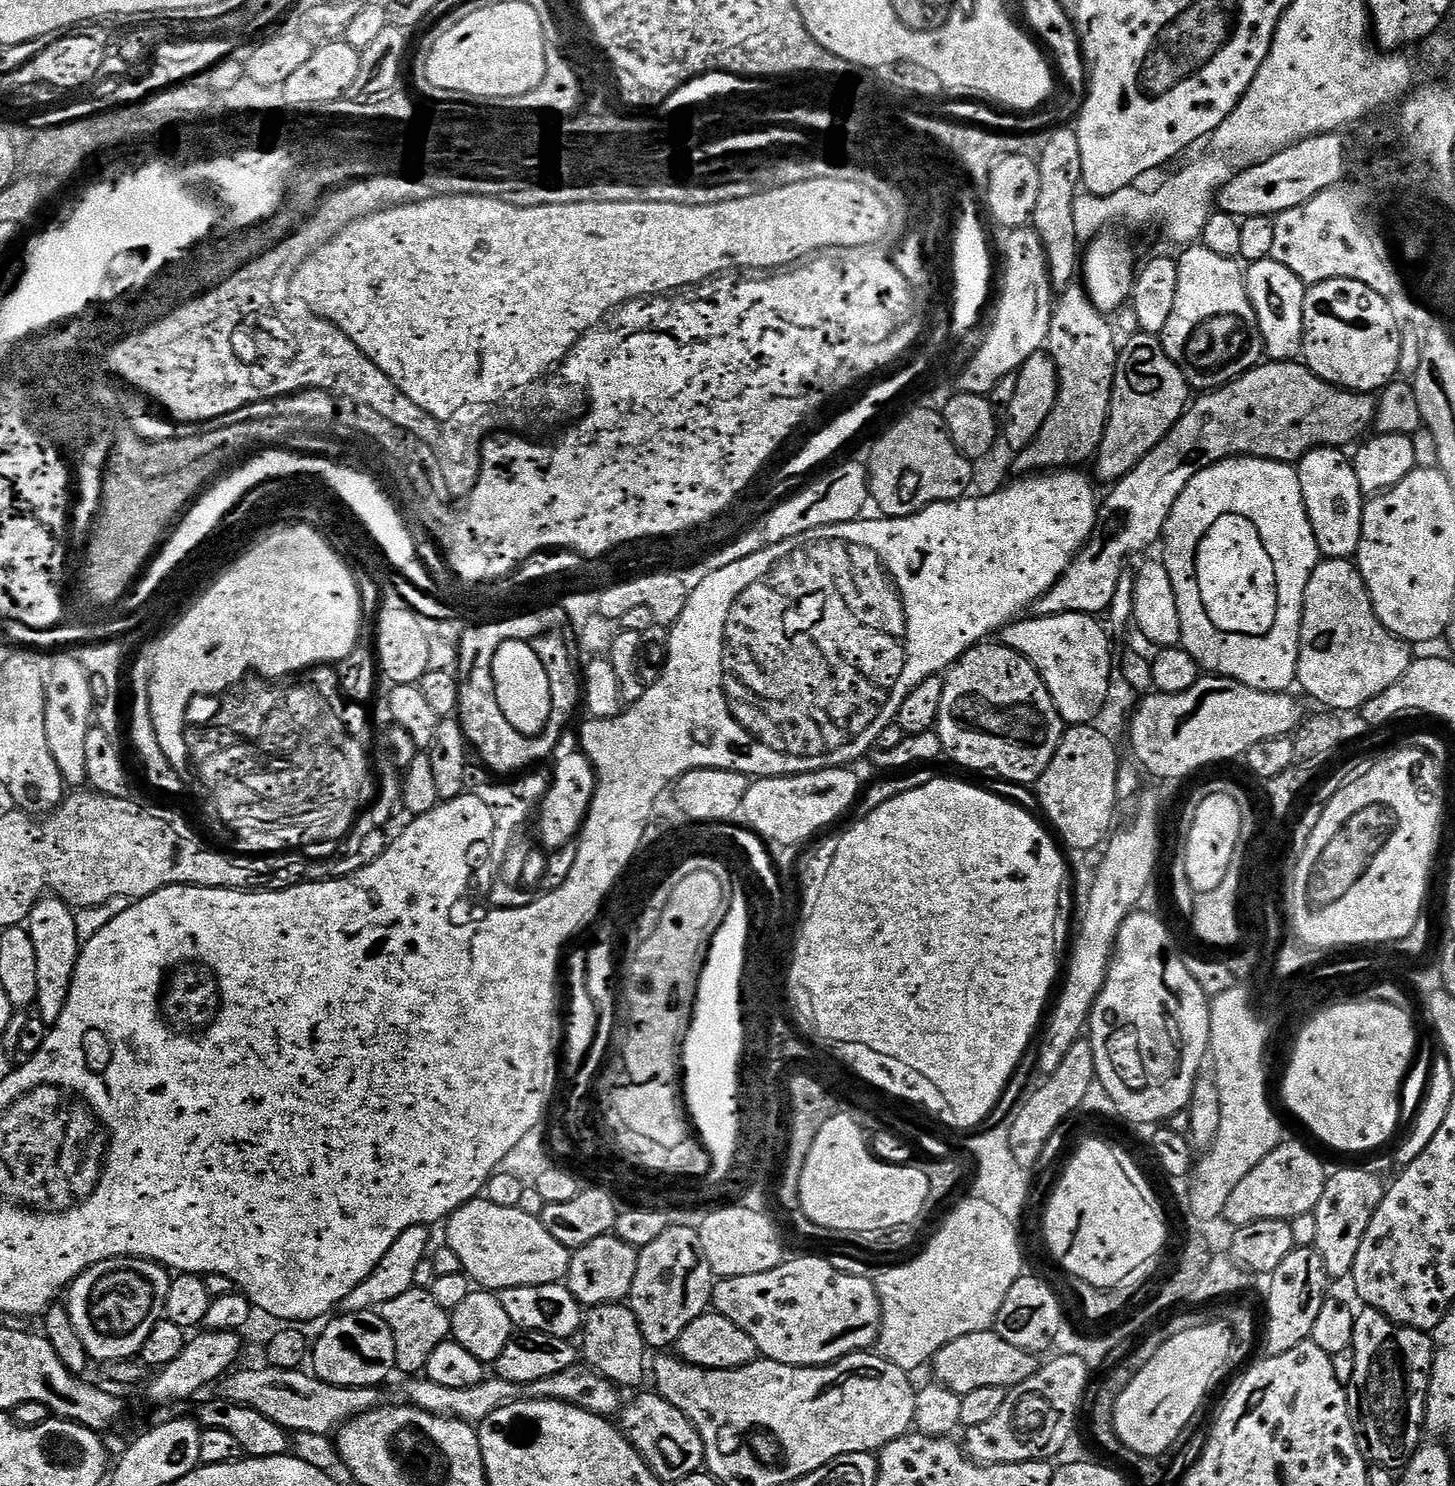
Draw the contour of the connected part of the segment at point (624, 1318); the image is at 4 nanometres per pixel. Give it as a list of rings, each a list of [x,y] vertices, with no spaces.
[[[600,1304],[591,1309],[582,1324],[582,1358],[588,1367],[602,1374],[607,1380],[612,1380],[621,1390],[627,1388],[639,1389],[644,1380],[644,1362],[648,1347],[642,1338],[641,1328],[629,1305]]]

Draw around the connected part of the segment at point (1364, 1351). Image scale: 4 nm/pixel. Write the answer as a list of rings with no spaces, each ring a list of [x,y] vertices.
[[[1377,1308],[1355,1313],[1352,1348],[1354,1423],[1364,1459],[1389,1470],[1399,1469],[1420,1449],[1428,1415],[1428,1387],[1432,1381],[1434,1340],[1417,1328],[1395,1324]]]

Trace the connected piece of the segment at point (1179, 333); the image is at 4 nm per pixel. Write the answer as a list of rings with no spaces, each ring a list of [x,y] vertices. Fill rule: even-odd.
[[[1197,242],[1178,256],[1178,295],[1162,334],[1166,354],[1184,371],[1189,389],[1203,394],[1222,388],[1265,359],[1264,339],[1248,297],[1245,269]]]

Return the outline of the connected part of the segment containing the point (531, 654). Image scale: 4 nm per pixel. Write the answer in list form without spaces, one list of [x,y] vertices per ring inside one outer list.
[[[513,638],[501,639],[492,663],[494,690],[498,698],[498,706],[502,706],[502,714],[506,714],[506,722],[518,730],[518,734],[540,736],[544,732],[546,719],[546,681],[542,658],[527,640]]]

